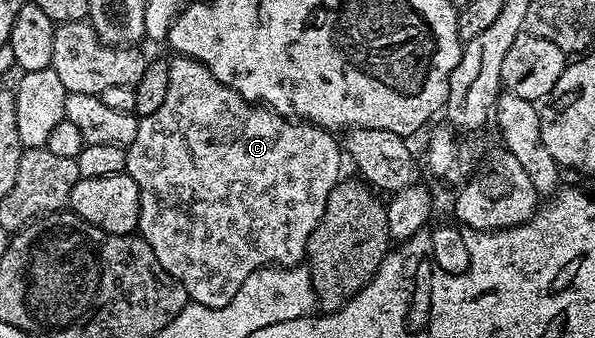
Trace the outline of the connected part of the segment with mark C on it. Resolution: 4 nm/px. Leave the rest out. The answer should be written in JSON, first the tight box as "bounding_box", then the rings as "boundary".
{"bounding_box":[125,55,345,309],"boundary":[[[178,55],[169,61],[169,92],[165,94],[165,103],[153,111],[153,115],[139,118],[137,139],[126,146],[127,168],[125,172],[131,176],[139,188],[139,227],[138,232],[147,240],[149,247],[153,247],[153,255],[157,255],[157,263],[173,275],[185,287],[188,298],[194,304],[204,305],[210,309],[225,307],[237,295],[241,283],[249,279],[259,269],[268,267],[286,267],[300,264],[304,260],[309,243],[309,235],[319,226],[323,212],[329,199],[329,191],[341,180],[339,168],[345,165],[345,157],[341,152],[341,145],[335,142],[336,134],[318,125],[300,123],[288,119],[258,103],[246,101],[237,91],[225,87],[225,83],[218,81],[209,70],[199,61]]]}

